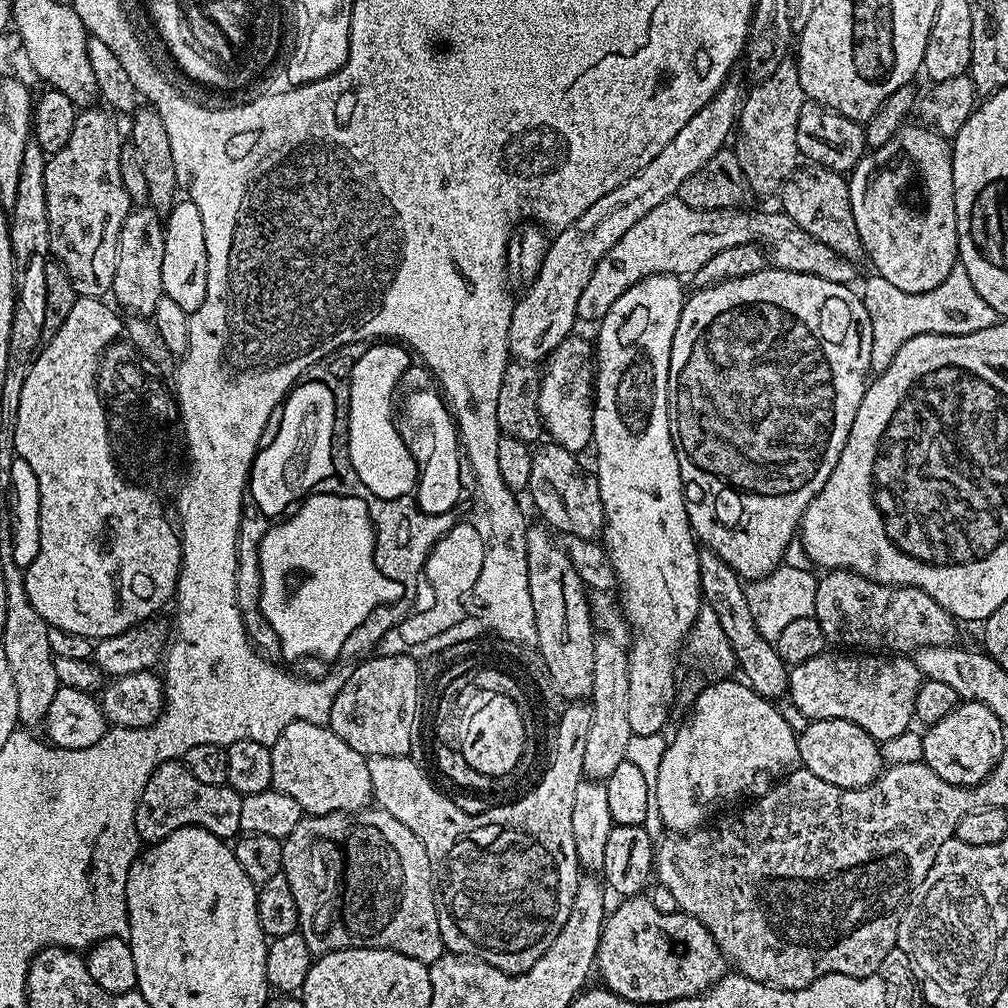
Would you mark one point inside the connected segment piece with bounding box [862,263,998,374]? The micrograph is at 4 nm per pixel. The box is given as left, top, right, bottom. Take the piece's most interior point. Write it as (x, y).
(955, 309)

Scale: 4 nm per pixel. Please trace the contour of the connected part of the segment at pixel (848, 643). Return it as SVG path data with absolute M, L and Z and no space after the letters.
M828 570L817 579L815 617L822 626L825 641L848 650L871 650L880 654L911 654L926 646L955 645L958 621L945 608L938 606L930 594L917 588L897 588L895 584L879 584L858 576L851 570Z

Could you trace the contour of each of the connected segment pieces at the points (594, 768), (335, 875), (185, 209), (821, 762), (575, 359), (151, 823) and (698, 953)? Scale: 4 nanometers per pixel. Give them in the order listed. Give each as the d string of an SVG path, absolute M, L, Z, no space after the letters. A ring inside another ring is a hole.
M604 634L597 635L594 646L594 686L590 697L592 717L590 718L590 731L586 738L586 758L582 758L584 774L590 780L607 780L610 774L618 767L628 755L628 747L634 743L634 737L630 730L630 670L628 669L628 654L625 645L611 640Z
M379 806L361 808L354 813L331 812L325 816L305 815L294 826L289 836L284 837L282 862L284 863L284 876L290 882L290 894L294 894L294 906L298 910L298 930L302 938L306 938L306 946L310 946L313 957L325 956L328 952L337 952L347 948L385 948L394 950L398 954L406 954L418 962L430 965L439 956L445 955L446 949L442 942L442 934L438 930L438 914L436 913L436 890L432 879L430 858L426 858L426 850L422 842L418 842L416 835L407 826L402 826L394 814L382 810Z
M187 198L177 199L167 212L164 225L164 253L162 254L162 286L164 295L174 298L189 314L196 312L206 302L206 278L208 255L206 254L206 230L202 226L202 213Z
M813 720L804 732L799 733L800 762L810 774L818 774L822 782L830 782L843 788L861 788L874 782L885 767L885 760L880 756L877 740L862 726L845 720Z
M579 334L567 336L546 358L540 378L540 393L538 394L538 410L544 421L544 432L555 443L561 444L566 450L580 454L584 447L592 444L592 405L594 403L594 344L591 339L583 340Z
M168 760L154 770L136 804L136 829L149 845L174 834L179 828L204 828L228 842L240 832L244 797L227 786L206 786L198 782L183 762Z
M641 894L639 896L630 896L619 901L620 905L616 909L607 913L604 929L600 931L600 941L598 942L598 950L596 951L595 967L598 969L598 976L602 981L603 987L607 991L613 992L616 996L621 996L627 1000L638 1002L641 1006L648 1006L648 1004L656 1004L656 1006L663 1006L666 1002L674 1002L682 998L690 998L691 996L699 996L701 992L716 984L726 974L726 961L723 954L720 953L720 947L714 942L714 938L706 926L702 926L702 922L698 922L698 918L687 916L684 912L679 910L671 910L672 912L663 912L660 908L655 908L650 901L647 900L647 895Z

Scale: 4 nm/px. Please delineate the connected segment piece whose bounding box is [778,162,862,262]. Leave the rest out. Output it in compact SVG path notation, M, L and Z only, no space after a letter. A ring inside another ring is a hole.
M805 163L797 167L784 181L778 199L779 207L787 216L794 218L794 222L798 222L798 226L802 226L806 234L818 238L818 242L826 242L830 250L838 250L838 254L850 261L856 262L861 259L858 226L854 226L854 214L850 210L850 190L847 179L841 173L824 168L821 164Z

